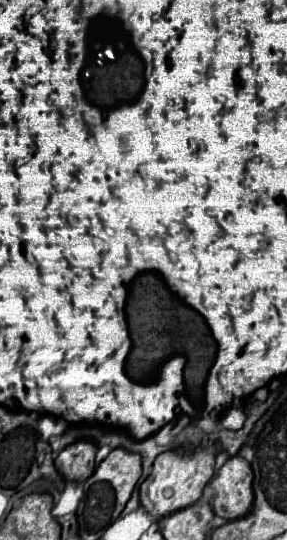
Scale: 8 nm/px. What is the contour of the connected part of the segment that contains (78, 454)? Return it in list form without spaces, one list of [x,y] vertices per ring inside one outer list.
[[[78,440],[56,456],[56,468],[66,476],[66,480],[84,482],[96,468],[94,456],[96,444],[92,440]]]

